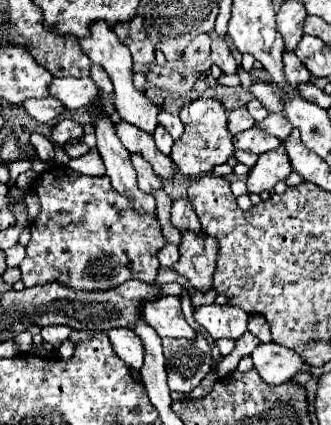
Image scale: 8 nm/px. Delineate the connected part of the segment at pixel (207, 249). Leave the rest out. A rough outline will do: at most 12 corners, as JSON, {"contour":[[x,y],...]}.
{"contour":[[183,233],[173,269],[211,291],[217,243]]}

